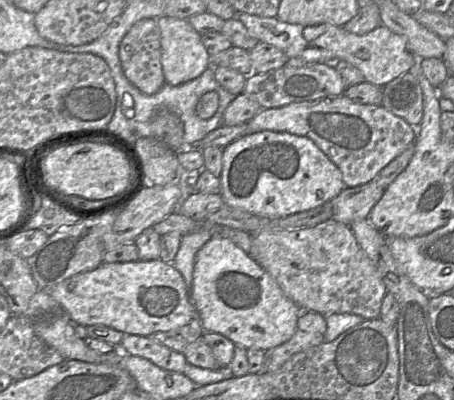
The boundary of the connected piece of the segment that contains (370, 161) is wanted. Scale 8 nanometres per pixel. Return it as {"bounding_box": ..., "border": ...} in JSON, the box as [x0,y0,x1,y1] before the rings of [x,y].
{"bounding_box":[245,94,416,187],"border":[[[344,94],[261,109],[245,125],[246,134],[275,131],[309,138],[339,168],[345,187],[370,182],[416,139],[416,127],[404,119],[381,105],[355,103]]]}

